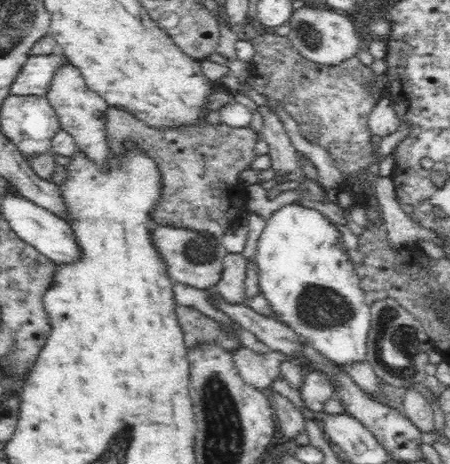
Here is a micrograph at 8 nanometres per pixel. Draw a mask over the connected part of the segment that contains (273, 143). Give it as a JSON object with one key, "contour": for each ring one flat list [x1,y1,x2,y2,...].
{"contour":[[267,106,258,107,264,118,262,141,269,147,267,155,271,159,271,169,275,172,274,181,284,183,288,173,299,169,297,150,293,147,280,119,276,113]]}

